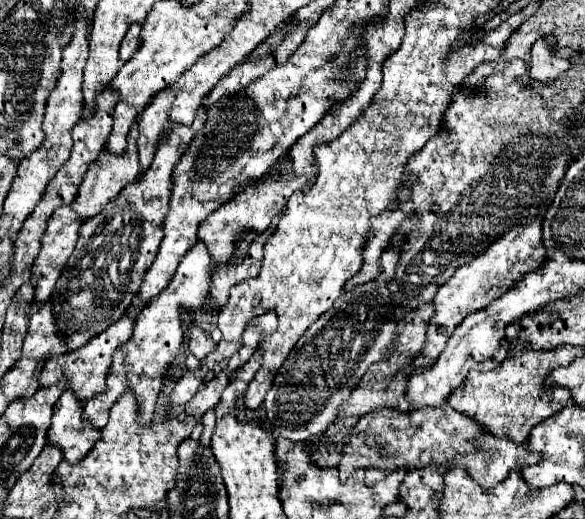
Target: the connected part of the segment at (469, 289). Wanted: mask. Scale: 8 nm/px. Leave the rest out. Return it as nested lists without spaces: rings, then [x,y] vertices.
[[[539,214],[535,218],[535,222],[507,230],[483,254],[479,254],[471,262],[459,266],[455,270],[455,274],[447,282],[441,284],[441,288],[437,290],[437,294],[433,298],[435,314],[429,320],[427,342],[419,350],[417,358],[413,358],[411,366],[413,368],[431,366],[437,360],[439,352],[445,348],[453,330],[459,326],[459,322],[463,322],[465,316],[487,308],[493,300],[497,300],[501,294],[511,290],[527,272],[539,270],[543,266],[543,262],[545,262],[545,246],[543,246],[543,238],[541,238],[541,214]]]

